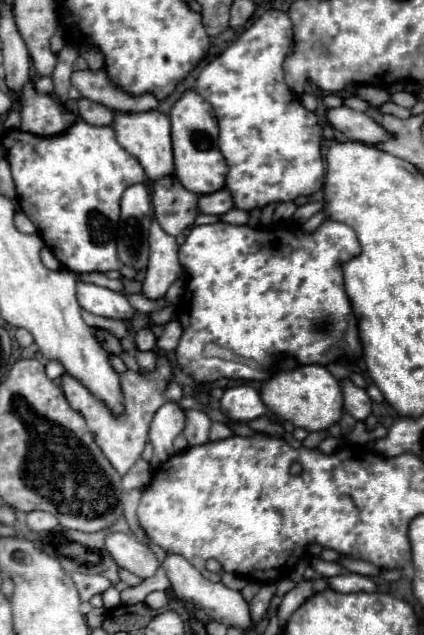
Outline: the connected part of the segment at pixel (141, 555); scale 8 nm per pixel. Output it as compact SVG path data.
M116 532L106 538L106 548L116 560L116 564L124 570L130 570L132 574L144 578L150 578L156 574L160 560L154 556L154 552L140 544L132 534Z

